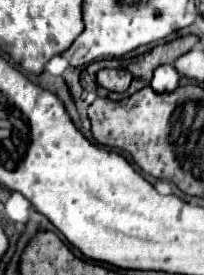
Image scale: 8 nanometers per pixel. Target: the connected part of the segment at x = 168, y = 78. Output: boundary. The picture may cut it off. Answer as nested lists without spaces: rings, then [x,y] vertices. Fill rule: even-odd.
[[[163,64],[159,68],[155,68],[153,72],[153,80],[151,80],[151,88],[155,92],[173,92],[179,86],[179,74],[171,64]]]

